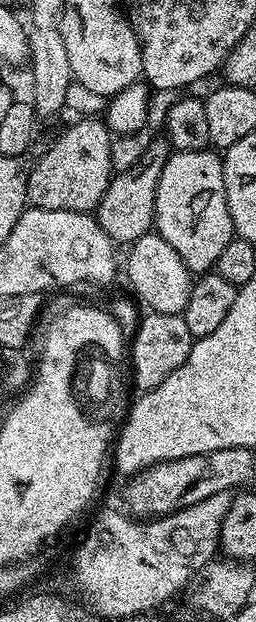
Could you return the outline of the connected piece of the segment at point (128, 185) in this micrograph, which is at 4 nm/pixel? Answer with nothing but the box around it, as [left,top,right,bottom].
[95,138,170,246]

